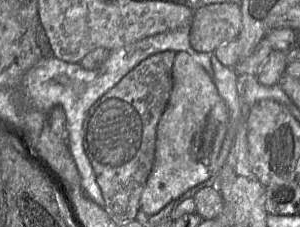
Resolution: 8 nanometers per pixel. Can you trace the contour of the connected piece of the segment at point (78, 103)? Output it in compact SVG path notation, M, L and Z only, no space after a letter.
M184 26L176 30L156 34L119 49L111 50L107 60L98 69L87 70L80 63L69 63L56 57L41 57L24 75L20 90L29 98L32 105L44 112L50 112L55 106L62 106L64 109L68 131L68 146L81 177L81 187L100 207L104 207L104 198L83 147L82 129L86 113L99 98L113 88L140 62L151 55L164 51L189 54L213 78L210 61L211 53L197 52L191 47L189 41L190 27Z

